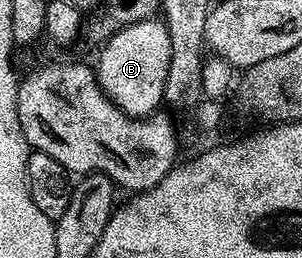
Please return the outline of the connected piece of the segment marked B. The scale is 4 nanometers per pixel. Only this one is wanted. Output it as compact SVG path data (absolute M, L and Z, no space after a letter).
M162 21L134 22L132 26L126 26L102 43L100 50L103 51L99 54L99 66L97 65L99 86L114 106L121 108L131 118L146 118L148 114L156 113L164 105L163 89L165 76L169 76L171 45L169 32Z

